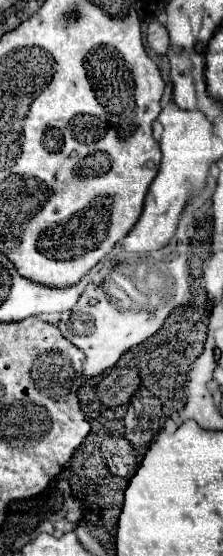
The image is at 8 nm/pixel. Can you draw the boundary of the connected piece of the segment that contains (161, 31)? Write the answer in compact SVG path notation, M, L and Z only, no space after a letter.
M152 21L152 23L148 25L148 45L150 45L156 53L164 55L166 49L168 49L168 43L170 43L168 29L166 29L160 21Z

